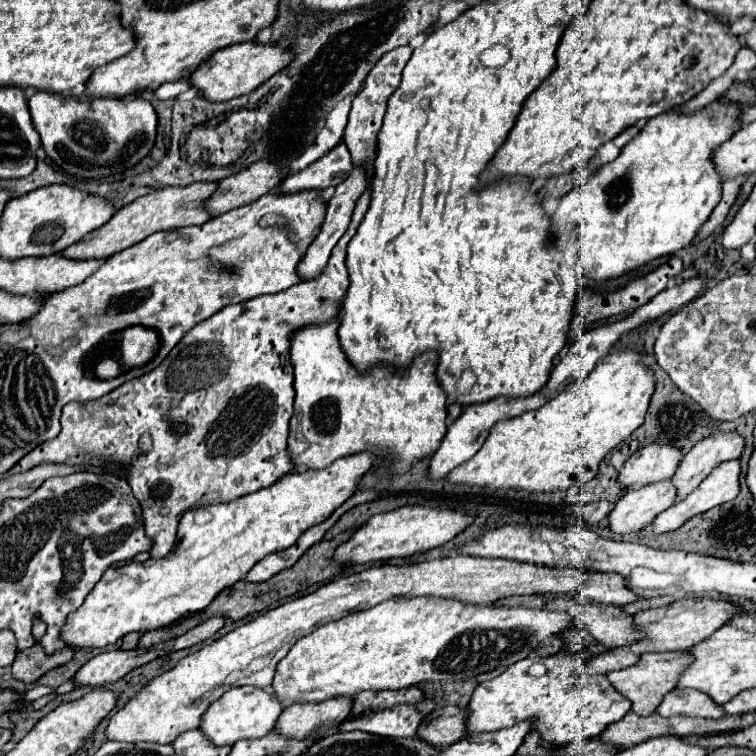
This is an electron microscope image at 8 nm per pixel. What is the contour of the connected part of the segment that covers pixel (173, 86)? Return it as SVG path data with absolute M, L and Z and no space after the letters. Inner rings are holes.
M180 79L180 81L176 81L176 83L164 83L164 85L160 85L160 87L154 91L154 95L156 95L156 99L166 101L166 99L176 99L180 93L184 93L184 91L188 91L188 89L190 89L190 83L188 83L186 79Z

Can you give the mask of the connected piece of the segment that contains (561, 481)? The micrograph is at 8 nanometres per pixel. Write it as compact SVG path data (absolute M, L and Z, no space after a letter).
M614 349L586 379L570 383L548 405L514 419L498 421L480 451L450 471L446 481L528 493L556 493L588 483L598 473L598 465L606 453L644 423L652 391L652 371L642 363L642 355Z

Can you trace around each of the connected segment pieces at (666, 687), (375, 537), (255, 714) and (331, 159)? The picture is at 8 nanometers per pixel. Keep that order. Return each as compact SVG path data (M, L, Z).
M684 651L644 653L636 665L624 667L620 671L610 671L610 673L606 673L606 677L616 687L616 691L632 703L632 711L636 711L638 715L650 715L660 705L662 695L666 695L668 691L672 691L676 687L676 679L688 663L690 663L690 657Z
M406 505L390 513L372 515L368 523L356 529L348 541L338 545L338 549L332 555L332 561L336 565L362 565L362 563L396 559L396 557L410 557L414 553L424 553L428 549L444 545L446 541L454 539L460 531L464 531L470 523L472 523L472 517L460 511Z
M236 687L226 691L204 711L200 719L200 731L218 747L234 745L240 739L256 739L274 731L280 711L282 705L270 691L254 689L254 687Z
M344 143L336 145L328 155L314 161L310 167L288 175L280 183L280 193L300 193L310 189L324 189L330 185L338 185L350 175L352 159L350 151Z

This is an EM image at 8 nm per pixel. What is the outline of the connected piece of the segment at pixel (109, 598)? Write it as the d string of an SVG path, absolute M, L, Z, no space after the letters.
M368 453L348 455L342 459L336 459L326 469L308 469L308 471L288 473L274 485L242 495L236 501L230 501L224 505L222 503L208 505L208 507L200 507L202 511L184 513L178 525L176 547L162 559L148 559L140 565L132 561L116 569L110 567L106 575L96 583L96 587L88 593L88 599L82 603L80 611L74 611L68 617L68 623L64 625L64 631L62 631L62 639L76 649L106 647L132 631L144 633L144 631L168 627L186 615L198 613L200 609L208 607L208 603L218 595L220 589L244 579L246 571L252 569L252 565L256 565L258 559L262 559L268 553L288 549L288 545L296 543L296 539L304 533L304 529L328 519L356 491L360 477L370 467L372 467L372 455Z

